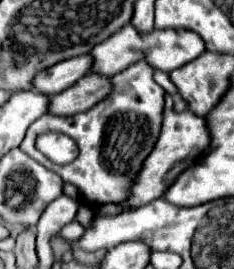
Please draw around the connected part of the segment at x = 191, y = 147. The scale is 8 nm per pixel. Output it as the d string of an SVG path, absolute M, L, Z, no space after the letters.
M165 96L165 118L163 118L159 140L153 152L145 158L141 174L137 174L137 180L133 180L133 188L129 188L129 200L123 200L117 206L133 210L161 198L163 192L173 184L173 180L185 168L189 168L189 164L193 164L207 146L209 146L209 132L205 126L205 118L193 116L191 112L181 112L181 114L173 112L173 98Z

